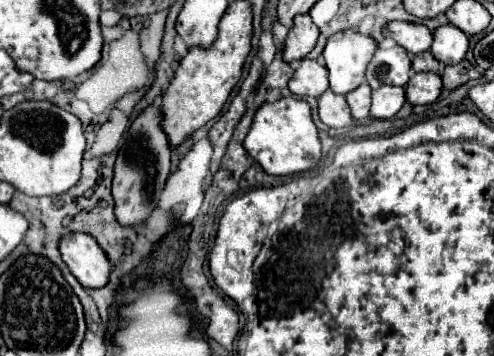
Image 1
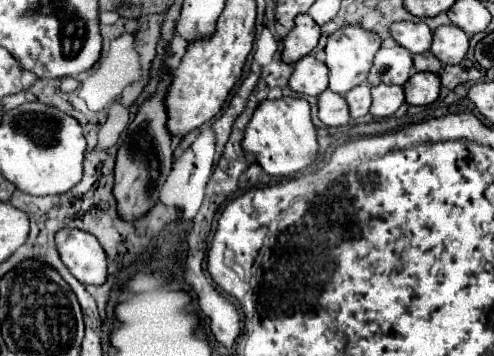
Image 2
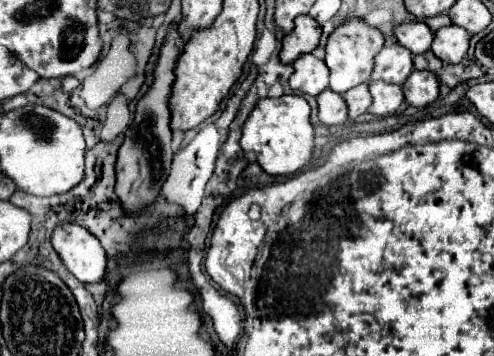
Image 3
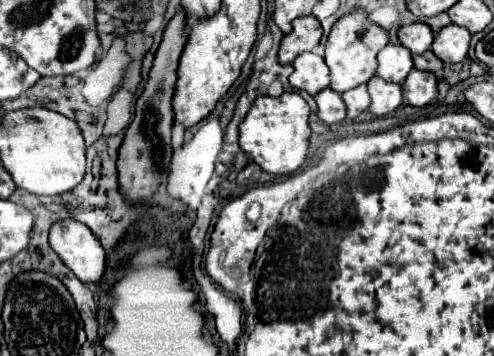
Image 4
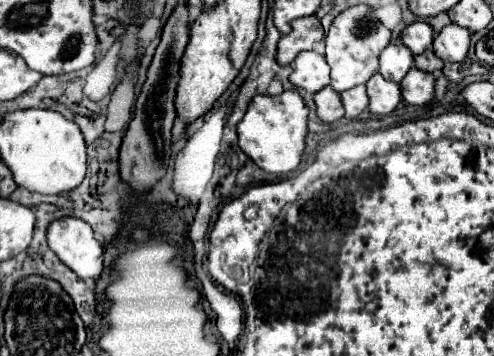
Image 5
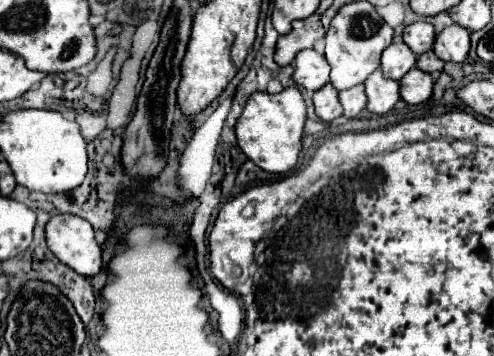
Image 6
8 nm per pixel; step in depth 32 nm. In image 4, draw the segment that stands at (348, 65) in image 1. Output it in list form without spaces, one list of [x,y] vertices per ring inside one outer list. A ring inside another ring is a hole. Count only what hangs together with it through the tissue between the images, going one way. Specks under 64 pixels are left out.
[[[364,10],[348,12],[336,20],[328,38],[326,38],[326,64],[330,68],[330,88],[338,94],[366,84],[376,72],[376,54],[388,44],[388,32],[374,24]]]

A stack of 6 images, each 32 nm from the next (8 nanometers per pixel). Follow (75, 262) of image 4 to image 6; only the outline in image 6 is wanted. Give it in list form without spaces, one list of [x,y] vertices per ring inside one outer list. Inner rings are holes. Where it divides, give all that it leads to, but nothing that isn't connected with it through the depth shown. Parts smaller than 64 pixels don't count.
[[[56,214],[48,220],[46,242],[52,254],[82,276],[98,274],[102,268],[102,250],[94,238],[90,222],[76,214]]]

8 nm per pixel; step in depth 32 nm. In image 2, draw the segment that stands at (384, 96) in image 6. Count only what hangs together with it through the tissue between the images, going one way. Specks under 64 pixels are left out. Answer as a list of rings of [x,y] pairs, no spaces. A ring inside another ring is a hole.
[[[378,84],[372,86],[372,106],[370,114],[376,118],[388,118],[392,116],[404,102],[404,90],[402,86],[386,86]]]

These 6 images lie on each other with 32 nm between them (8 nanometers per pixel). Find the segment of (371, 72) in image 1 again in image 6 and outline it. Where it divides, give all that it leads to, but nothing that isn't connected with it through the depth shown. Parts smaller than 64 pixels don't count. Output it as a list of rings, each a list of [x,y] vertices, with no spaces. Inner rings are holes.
[[[392,42],[382,52],[382,72],[386,78],[400,80],[414,66],[416,66],[416,54],[404,42]]]

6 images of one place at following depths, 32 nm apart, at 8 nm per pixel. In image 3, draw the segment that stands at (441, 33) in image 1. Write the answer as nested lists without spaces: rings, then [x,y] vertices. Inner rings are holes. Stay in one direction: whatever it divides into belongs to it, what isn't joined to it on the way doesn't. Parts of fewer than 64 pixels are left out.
[[[444,26],[434,34],[434,42],[432,42],[432,52],[444,62],[444,64],[458,64],[466,52],[468,52],[468,42],[470,42],[470,34],[456,26]]]

